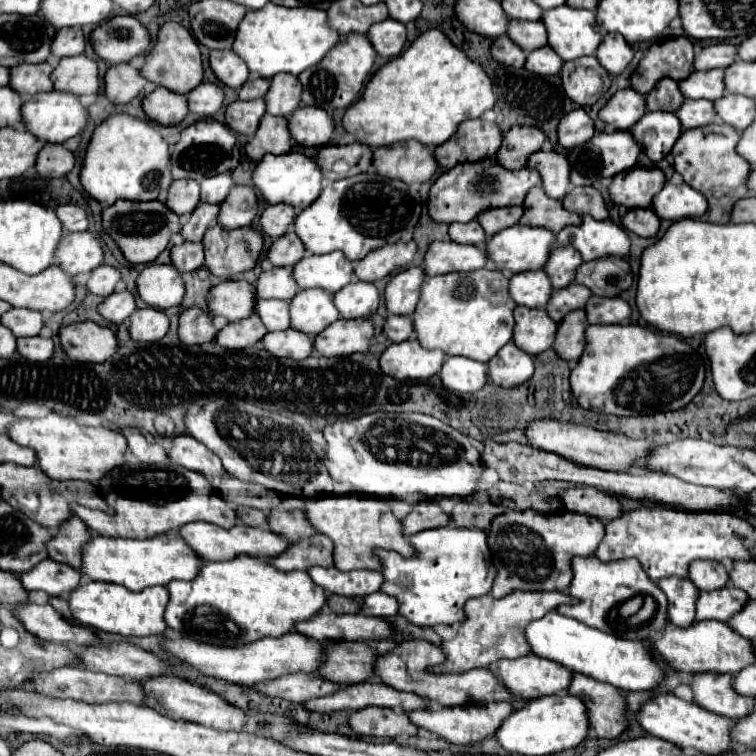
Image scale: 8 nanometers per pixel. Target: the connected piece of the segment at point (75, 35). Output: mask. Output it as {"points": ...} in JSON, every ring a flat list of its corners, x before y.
{"points":[[62,28,58,30,58,36,54,38,52,54,64,58,64,56,76,56,82,54,86,48,86,36,80,28]]}

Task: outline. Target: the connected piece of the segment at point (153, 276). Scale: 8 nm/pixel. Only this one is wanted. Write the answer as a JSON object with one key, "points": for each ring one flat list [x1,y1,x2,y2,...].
{"points":[[150,264,146,266,138,280,138,294,140,298,152,306,152,308,172,308,172,306,180,306,182,298,186,294,186,286,182,280,182,274,172,266,160,266,160,264]]}

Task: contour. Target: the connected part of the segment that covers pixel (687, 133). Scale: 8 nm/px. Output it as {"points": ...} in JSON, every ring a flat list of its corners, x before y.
{"points":[[708,124,704,128,684,130,682,140,674,144,674,168,682,174,684,182,694,190,702,192,704,196,722,198,736,186,744,186,752,172,752,166,736,152,736,144,740,142,740,132,730,124]]}

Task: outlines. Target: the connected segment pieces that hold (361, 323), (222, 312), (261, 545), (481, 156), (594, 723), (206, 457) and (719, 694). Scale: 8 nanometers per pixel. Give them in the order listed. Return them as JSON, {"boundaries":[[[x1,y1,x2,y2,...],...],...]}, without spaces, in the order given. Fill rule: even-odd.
{"boundaries":[[[340,318,326,330,316,334,316,354,320,356,348,356,366,352,374,338,374,324,366,318,346,320]],[[244,280,222,282,222,284,214,286,208,294,210,312,216,316,224,316,230,322,252,316,254,304,256,304,256,290,252,284,248,284]],[[190,522,184,524,178,530,178,536,202,558,202,560,230,560,234,556,246,554,246,556,256,556,256,558,272,558,278,556,280,552,286,550,286,540,270,532,268,528,252,528,252,526,242,526,236,524,234,528,220,528,214,524,206,522]],[[466,120,458,128,458,136,436,146,434,156,442,168,452,168,460,162,486,160,496,156,504,140,504,132,496,122]],[[572,674,568,694,578,696,588,714,590,728,600,738,618,738,624,730,624,700,612,684,592,680,586,674]],[[178,434,176,438,172,438,168,458,174,464,182,464,182,466,186,466,194,472,202,472,206,476,224,474,224,468,222,468,218,456,214,456,214,452,210,452,204,444,200,444,190,434]],[[700,672,692,676,690,688,694,692,694,700,704,710,710,710,714,714,738,720,738,716,746,716,750,708,754,708,754,698,738,696,730,688,730,674,712,674,712,672]]]}

